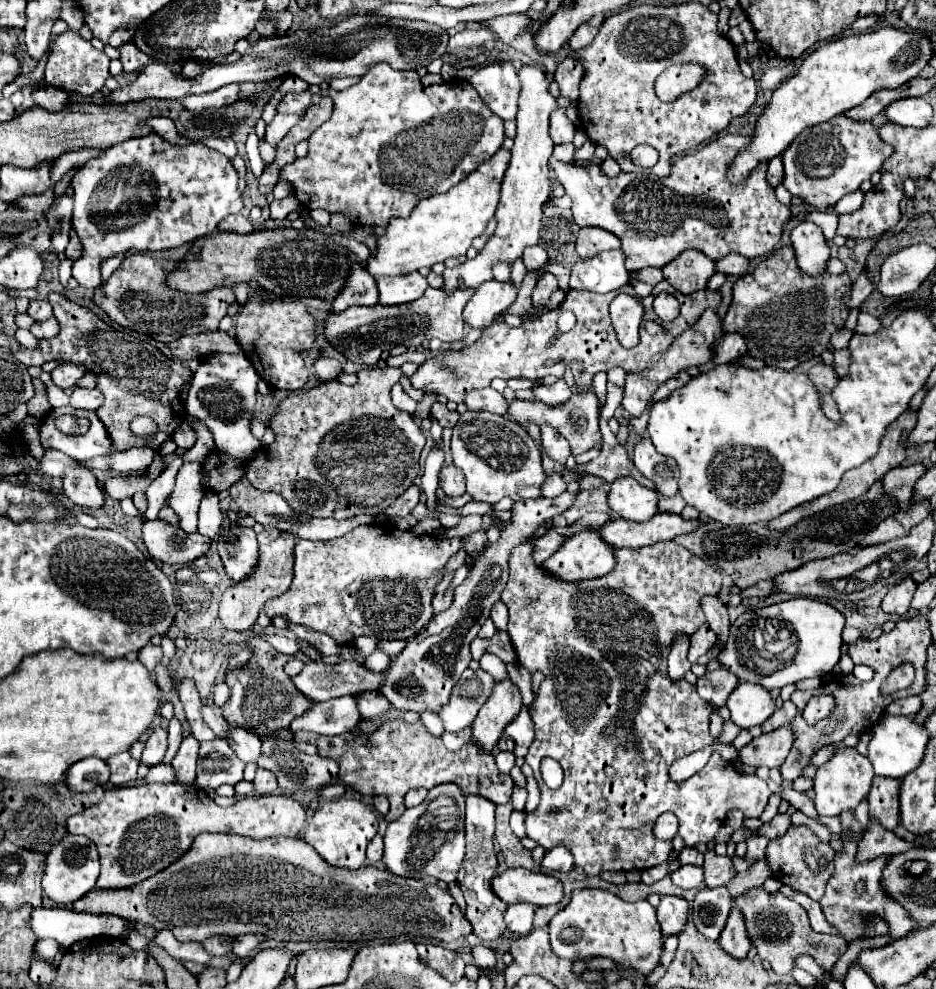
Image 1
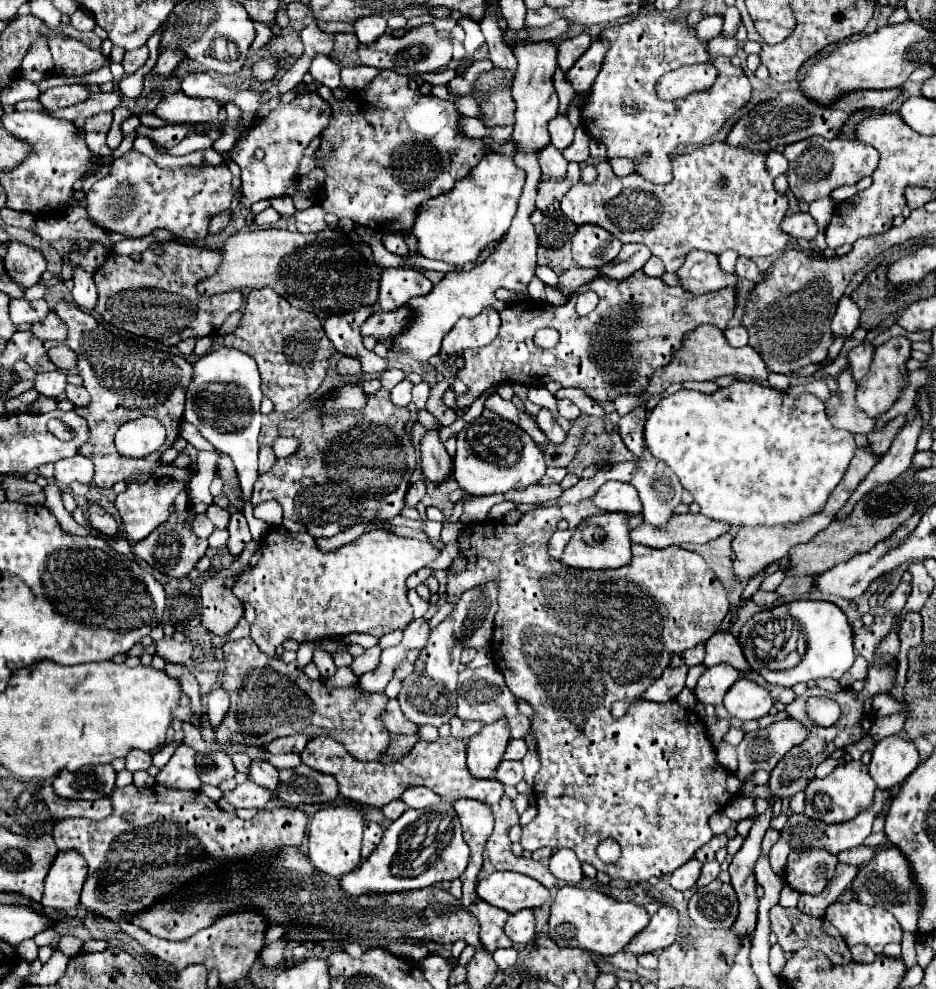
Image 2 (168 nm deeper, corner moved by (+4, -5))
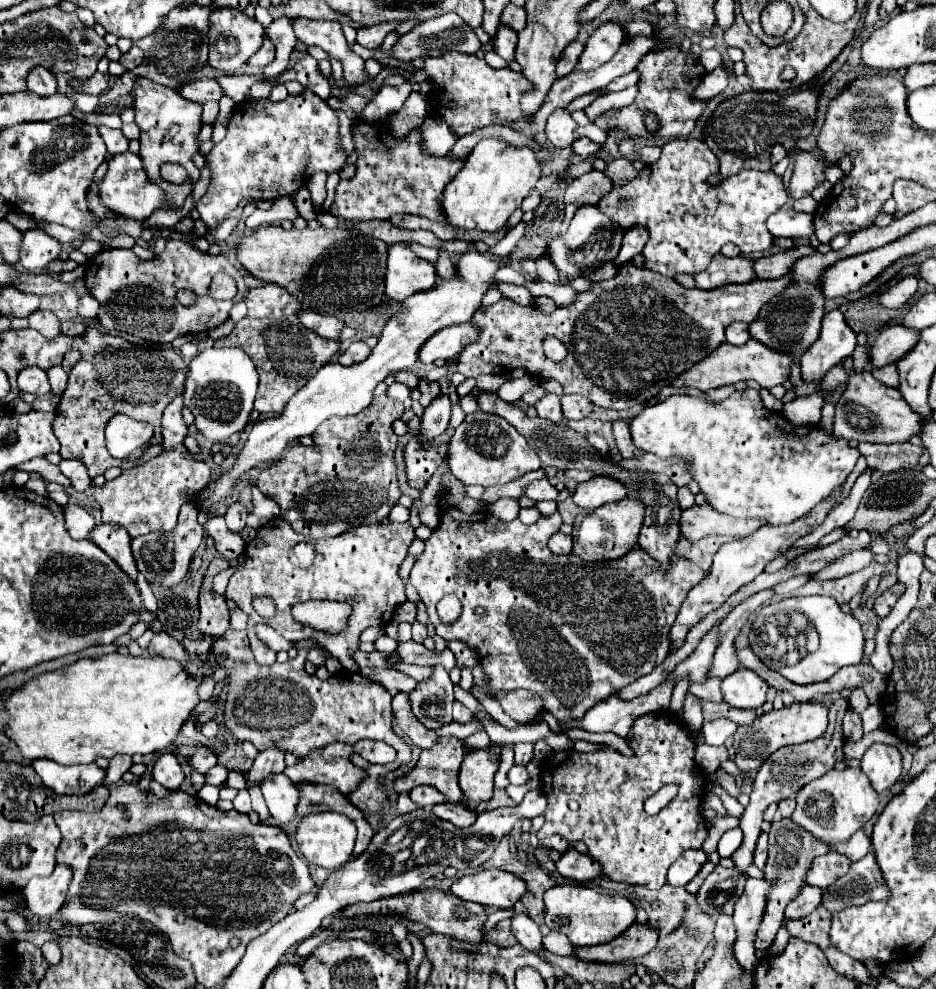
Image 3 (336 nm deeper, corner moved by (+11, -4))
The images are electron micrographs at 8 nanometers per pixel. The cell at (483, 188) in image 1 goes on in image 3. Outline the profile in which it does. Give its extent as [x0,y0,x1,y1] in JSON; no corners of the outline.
[441,140,541,232]

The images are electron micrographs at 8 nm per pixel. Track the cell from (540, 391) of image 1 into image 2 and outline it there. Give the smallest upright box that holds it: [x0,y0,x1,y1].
[558,399,580,421]

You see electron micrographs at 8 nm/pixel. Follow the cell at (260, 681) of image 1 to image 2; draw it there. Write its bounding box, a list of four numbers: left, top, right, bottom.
[214,635,390,761]

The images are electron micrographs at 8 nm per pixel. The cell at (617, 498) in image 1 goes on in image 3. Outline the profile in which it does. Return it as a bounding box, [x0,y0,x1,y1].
[573,476,629,510]

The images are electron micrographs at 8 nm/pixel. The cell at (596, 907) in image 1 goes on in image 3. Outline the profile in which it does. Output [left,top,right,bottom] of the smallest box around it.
[545,884,637,946]

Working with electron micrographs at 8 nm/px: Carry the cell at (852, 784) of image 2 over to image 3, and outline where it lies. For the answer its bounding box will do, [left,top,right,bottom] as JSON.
[791,768,879,848]

